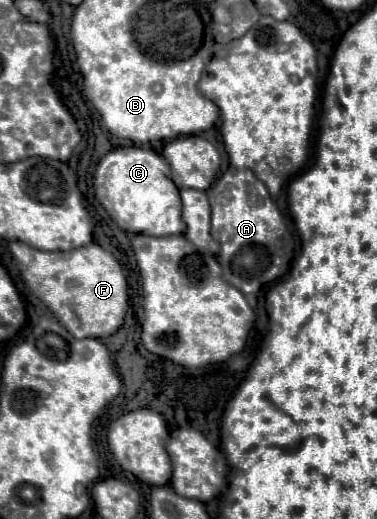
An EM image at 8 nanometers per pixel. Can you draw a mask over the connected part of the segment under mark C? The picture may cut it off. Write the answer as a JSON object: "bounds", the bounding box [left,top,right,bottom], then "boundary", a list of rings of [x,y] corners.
{"bounds":[94,147,186,237],"boundary":[[[118,147],[100,159],[94,171],[94,193],[122,231],[152,237],[178,235],[184,233],[186,225],[182,221],[178,189],[168,175],[168,163],[156,151],[142,147]]]}

